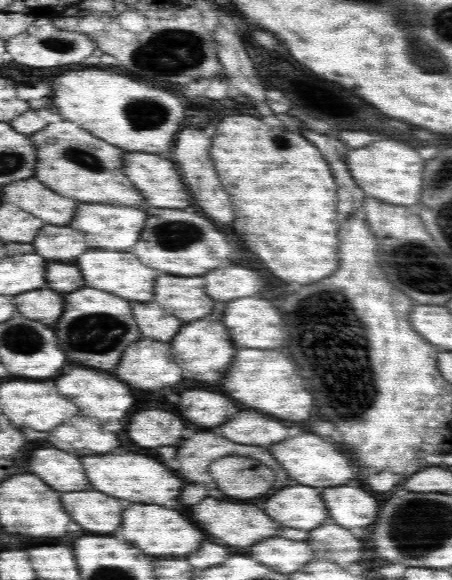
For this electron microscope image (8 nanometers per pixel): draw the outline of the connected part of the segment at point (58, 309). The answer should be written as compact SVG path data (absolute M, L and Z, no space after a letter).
M52 289L26 291L24 295L16 297L16 309L28 319L36 319L44 325L50 325L60 319L64 311L64 299Z

